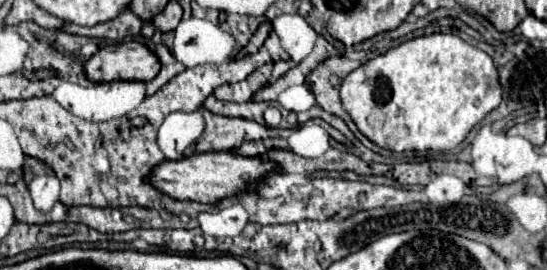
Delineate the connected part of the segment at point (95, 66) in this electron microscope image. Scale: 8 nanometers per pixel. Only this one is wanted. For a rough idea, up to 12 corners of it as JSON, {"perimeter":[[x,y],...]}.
{"perimeter":[[139,41],[105,45],[91,81],[151,81],[159,59]]}

